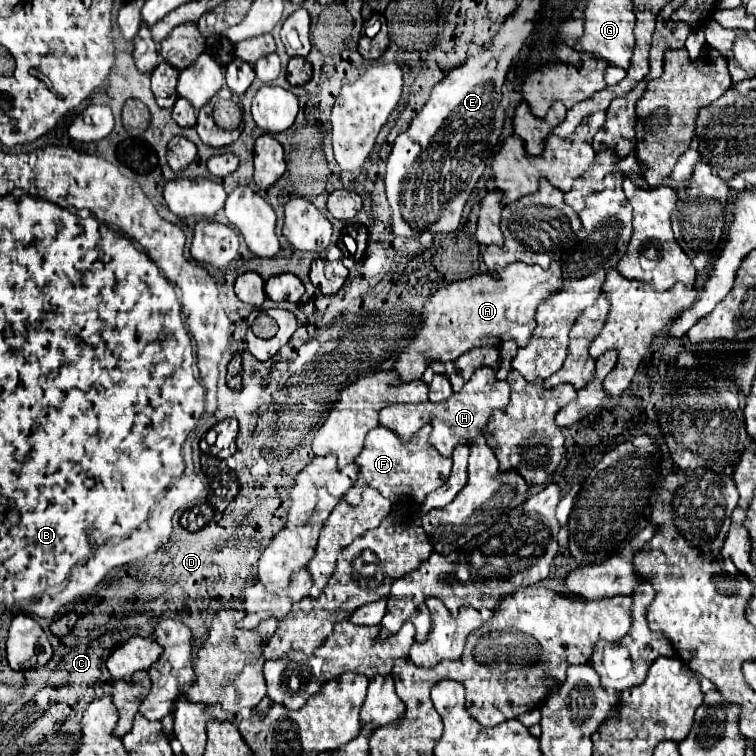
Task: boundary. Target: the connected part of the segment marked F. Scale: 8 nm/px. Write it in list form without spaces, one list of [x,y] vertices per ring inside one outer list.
[[[380,425],[380,427],[372,429],[366,435],[362,453],[354,461],[360,467],[358,479],[356,479],[354,487],[342,499],[346,503],[358,505],[362,499],[364,487],[374,487],[376,491],[380,491],[382,497],[386,497],[396,507],[420,505],[428,493],[436,491],[438,487],[442,487],[446,483],[446,479],[450,477],[450,471],[452,471],[452,459],[442,457],[430,445],[430,441],[428,441],[430,431],[432,431],[432,427],[424,425],[408,443],[400,443],[400,439],[396,439],[396,435],[390,433],[386,427]]]

